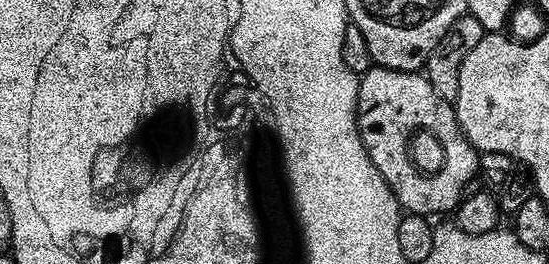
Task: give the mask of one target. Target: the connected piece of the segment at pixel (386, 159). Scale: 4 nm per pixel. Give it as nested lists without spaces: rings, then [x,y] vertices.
[[[374,65],[370,67],[364,75],[360,76],[357,85],[357,128],[361,134],[363,145],[375,165],[375,169],[379,171],[383,177],[383,181],[385,181],[395,193],[397,203],[400,205],[402,212],[426,217],[441,215],[444,211],[452,212],[466,194],[467,188],[465,188],[465,186],[467,186],[472,179],[475,179],[475,176],[478,174],[479,152],[476,147],[472,147],[465,139],[465,134],[462,133],[461,127],[457,123],[457,113],[454,104],[448,99],[439,97],[439,93],[435,93],[435,89],[431,89],[431,81],[425,78],[424,74],[418,73],[417,71],[396,71],[395,69],[387,69],[386,67]]]

